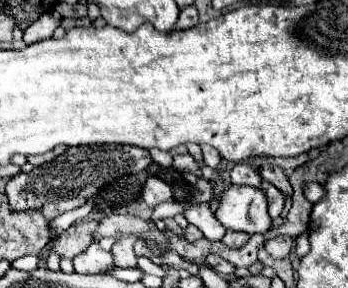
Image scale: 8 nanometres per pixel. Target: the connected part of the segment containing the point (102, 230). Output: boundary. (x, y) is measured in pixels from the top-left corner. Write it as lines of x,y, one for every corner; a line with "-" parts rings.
113,213
101,219
99,227
95,229
93,243
99,243
103,237
121,237
121,235
141,235
143,239
153,239
161,245
161,249
167,249
167,235
155,229
155,225
149,225
149,221
137,219
133,215
121,215

